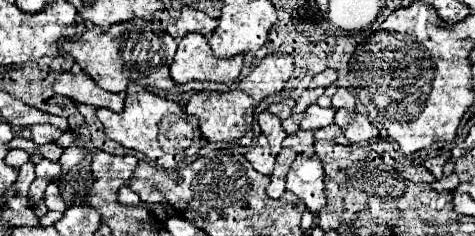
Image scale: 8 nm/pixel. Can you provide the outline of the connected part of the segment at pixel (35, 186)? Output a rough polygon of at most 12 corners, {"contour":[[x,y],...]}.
{"contour":[[34,179],[30,185],[32,207],[42,199],[50,179]]}

